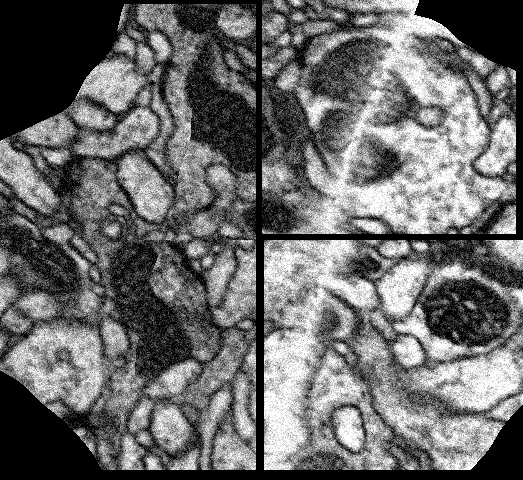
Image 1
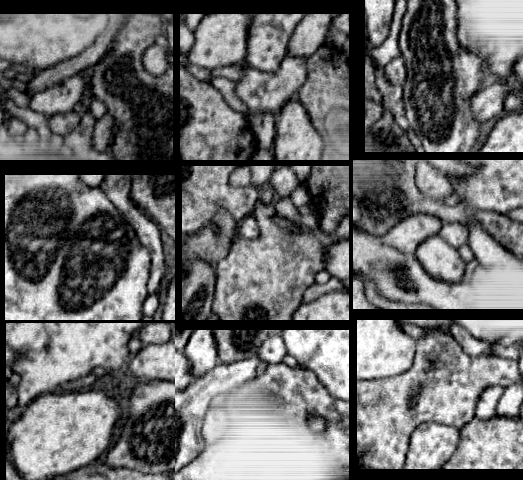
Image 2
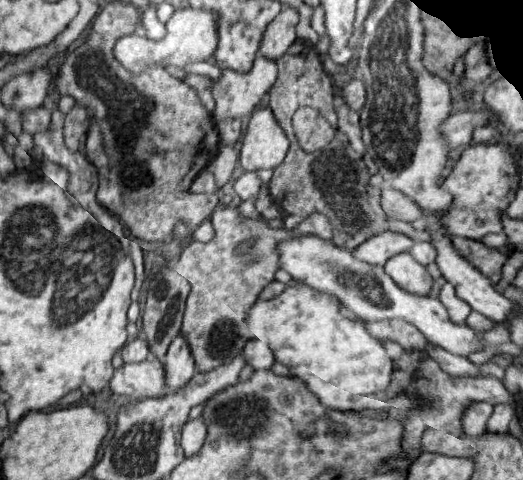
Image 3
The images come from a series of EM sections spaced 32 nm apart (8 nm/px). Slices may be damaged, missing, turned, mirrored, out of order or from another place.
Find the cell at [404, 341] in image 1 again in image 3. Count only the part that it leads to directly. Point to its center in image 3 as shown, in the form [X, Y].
[196, 432]

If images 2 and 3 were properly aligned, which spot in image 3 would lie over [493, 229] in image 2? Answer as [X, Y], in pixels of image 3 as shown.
[463, 252]

